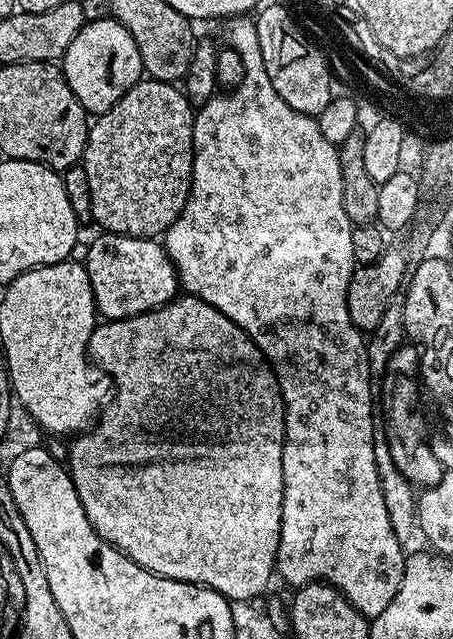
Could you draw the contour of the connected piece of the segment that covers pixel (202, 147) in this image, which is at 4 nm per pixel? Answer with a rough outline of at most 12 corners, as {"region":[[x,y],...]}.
{"region":[[245,75],[198,108],[179,286],[283,395],[275,569],[401,589],[338,146]]}

